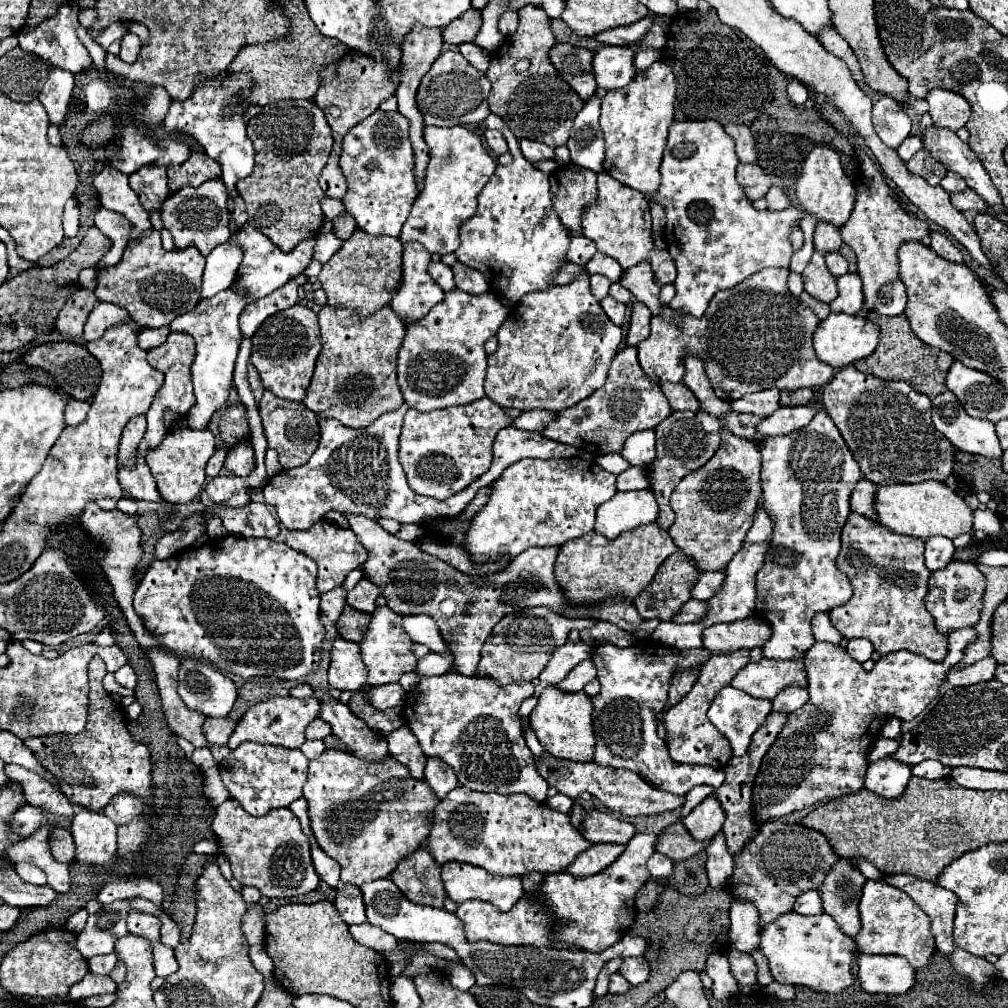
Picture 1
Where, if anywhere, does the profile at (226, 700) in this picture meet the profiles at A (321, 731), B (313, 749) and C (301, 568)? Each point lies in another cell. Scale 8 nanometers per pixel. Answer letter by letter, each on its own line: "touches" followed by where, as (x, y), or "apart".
A: apart
B: apart
C: touches (207, 662)

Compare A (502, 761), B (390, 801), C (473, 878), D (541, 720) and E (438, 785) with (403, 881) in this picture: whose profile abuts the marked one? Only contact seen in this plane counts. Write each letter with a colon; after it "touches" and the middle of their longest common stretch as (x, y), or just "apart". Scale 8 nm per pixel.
A: apart
B: touches (403, 858)
C: touches (442, 881)
D: apart
E: apart

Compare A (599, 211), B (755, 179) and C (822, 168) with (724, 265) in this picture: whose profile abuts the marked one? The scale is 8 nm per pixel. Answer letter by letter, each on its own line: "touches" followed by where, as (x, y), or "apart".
A: touches (676, 273)
B: touches (741, 186)
C: touches (800, 207)

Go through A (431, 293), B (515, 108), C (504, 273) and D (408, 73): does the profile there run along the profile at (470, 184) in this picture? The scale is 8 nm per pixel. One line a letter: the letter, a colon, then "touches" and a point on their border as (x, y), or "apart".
A: touches (420, 243)
B: apart
C: touches (476, 209)
D: touches (429, 157)

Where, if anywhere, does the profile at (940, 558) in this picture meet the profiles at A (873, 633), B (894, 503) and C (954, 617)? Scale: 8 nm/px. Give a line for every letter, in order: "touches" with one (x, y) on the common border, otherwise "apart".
A: touches (924, 558)
B: touches (939, 535)
C: touches (942, 568)

